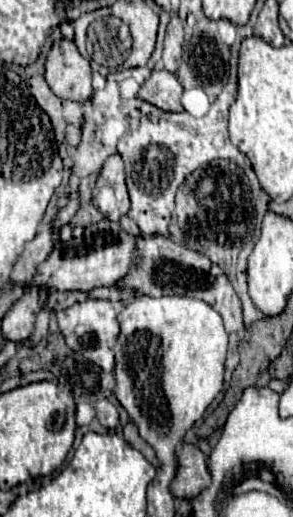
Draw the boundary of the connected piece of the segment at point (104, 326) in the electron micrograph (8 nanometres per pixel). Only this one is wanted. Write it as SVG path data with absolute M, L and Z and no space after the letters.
M88 299L84 303L74 303L68 309L58 311L58 327L66 339L66 345L78 353L82 353L88 361L96 363L104 371L114 371L114 345L118 339L118 313L124 309L122 303L102 301L102 299Z

